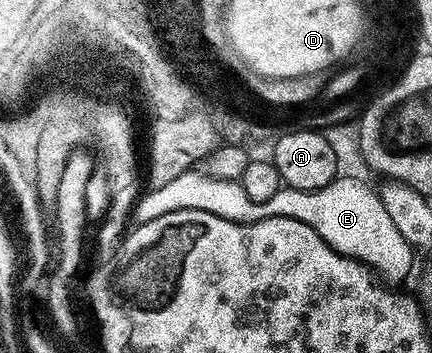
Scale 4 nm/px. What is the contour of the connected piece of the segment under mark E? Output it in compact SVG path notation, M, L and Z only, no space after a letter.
M193 168L165 186L145 191L137 199L132 218L139 225L182 209L205 210L241 224L266 217L296 218L312 226L338 253L370 265L390 284L400 284L409 276L416 255L385 211L377 191L368 182L360 180L335 177L332 183L318 191L300 191L284 186L270 200L256 203L244 193L241 181L213 178Z

